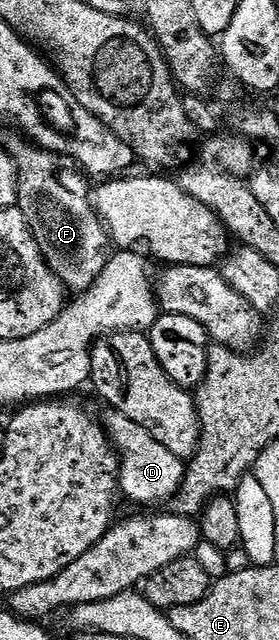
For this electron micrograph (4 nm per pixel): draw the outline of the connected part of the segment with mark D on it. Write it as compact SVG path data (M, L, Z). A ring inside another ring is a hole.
M107 412L104 428L111 445L114 446L118 459L118 488L123 498L135 501L138 505L158 505L169 503L182 486L186 474L186 465L183 458L172 455L168 447L156 443L152 435L140 423L132 423L128 415L123 413Z

